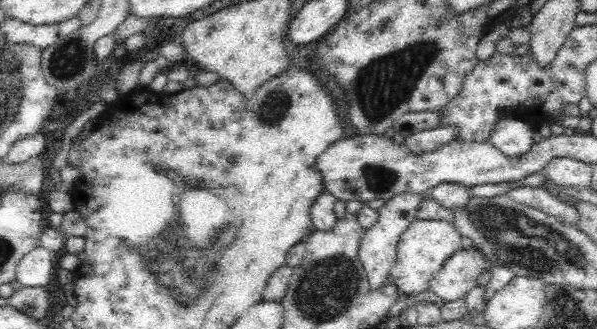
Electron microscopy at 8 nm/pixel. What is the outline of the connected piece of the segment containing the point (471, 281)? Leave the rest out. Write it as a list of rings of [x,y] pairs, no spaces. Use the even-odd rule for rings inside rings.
[[[461,248],[455,250],[444,263],[436,276],[430,281],[430,290],[441,296],[446,302],[464,298],[465,294],[473,288],[477,288],[477,279],[484,272],[484,255],[475,248]]]

